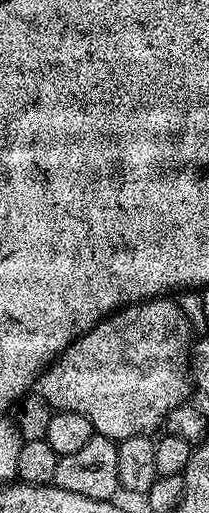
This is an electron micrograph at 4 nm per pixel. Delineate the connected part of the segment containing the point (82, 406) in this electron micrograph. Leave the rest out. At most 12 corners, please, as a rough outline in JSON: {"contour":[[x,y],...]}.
{"contour":[[174,297],[124,305],[40,374],[52,411],[150,435],[193,393]]}

